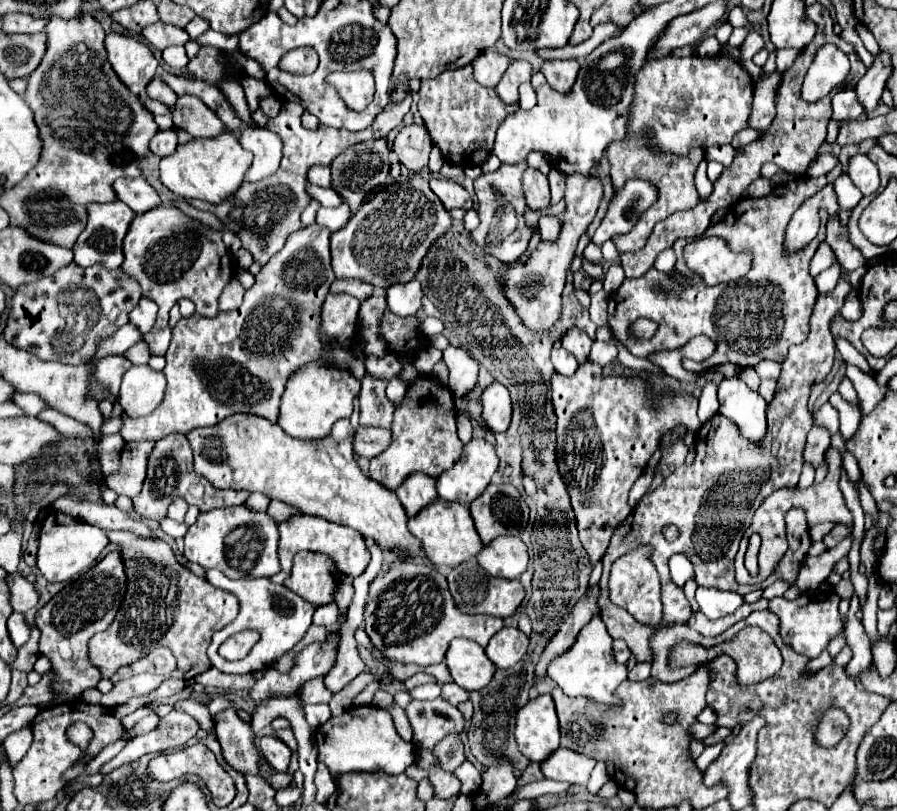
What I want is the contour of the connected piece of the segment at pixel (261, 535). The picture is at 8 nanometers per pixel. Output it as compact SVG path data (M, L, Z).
M227 506L201 512L197 522L185 534L183 556L203 568L221 570L227 578L269 578L281 570L277 558L279 530L267 512L255 512L249 506Z

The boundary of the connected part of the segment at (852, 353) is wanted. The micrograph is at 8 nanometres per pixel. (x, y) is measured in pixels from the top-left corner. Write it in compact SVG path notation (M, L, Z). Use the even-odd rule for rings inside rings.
M837 336L835 342L837 342L837 350L845 363L857 366L861 371L873 377L876 376L877 372L870 368L866 358L850 342L841 336Z

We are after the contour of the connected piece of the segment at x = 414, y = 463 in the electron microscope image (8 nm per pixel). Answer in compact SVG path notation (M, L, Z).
M421 376L413 382L403 398L403 404L395 410L393 418L393 440L385 452L371 458L369 478L383 484L389 490L395 490L407 476L415 472L429 474L439 478L441 472L453 468L463 452L463 444L455 428L455 404L451 392L435 382L433 378Z

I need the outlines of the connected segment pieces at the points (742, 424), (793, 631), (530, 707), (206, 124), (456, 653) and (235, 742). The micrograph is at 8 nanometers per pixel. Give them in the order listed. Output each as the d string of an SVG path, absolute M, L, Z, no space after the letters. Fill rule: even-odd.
M739 376L723 378L719 384L719 414L733 420L741 434L759 442L767 432L767 402L753 392Z
M809 590L803 592L797 600L789 602L785 598L773 598L769 602L769 612L773 612L775 616L779 616L779 634L783 638L785 646L791 646L791 650L809 656L809 658L817 658L829 644L829 640L833 636L837 636L843 630L843 618L837 610L839 606L839 594L829 590L829 592L821 592L821 590Z
M543 694L527 702L517 712L515 738L519 744L519 752L531 762L539 764L559 748L561 732L551 694Z
M181 96L175 104L173 114L173 122L179 130L189 132L193 138L215 138L219 134L223 134L227 128L225 124L215 116L215 112L211 112L199 98L195 96ZM183 108L191 108L191 114L185 118L181 112Z
M455 638L451 642L445 662L453 680L469 692L485 688L497 672L497 666L487 658L485 650L467 638Z
M233 710L215 718L215 734L223 750L225 762L243 776L261 776L259 752L255 748L255 732L249 722L241 720Z

